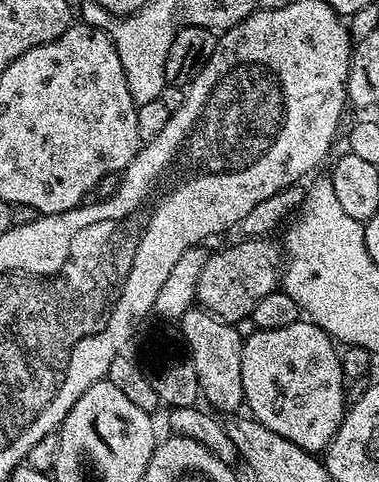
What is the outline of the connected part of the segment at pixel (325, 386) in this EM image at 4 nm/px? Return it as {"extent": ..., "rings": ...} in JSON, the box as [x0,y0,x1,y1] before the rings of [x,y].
{"extent":[241,319,349,455],"rings":[[[310,319],[277,327],[277,331],[255,329],[243,342],[241,387],[250,416],[306,453],[319,455],[326,450],[349,408],[348,402],[343,402],[341,353],[335,348],[331,336]]]}

